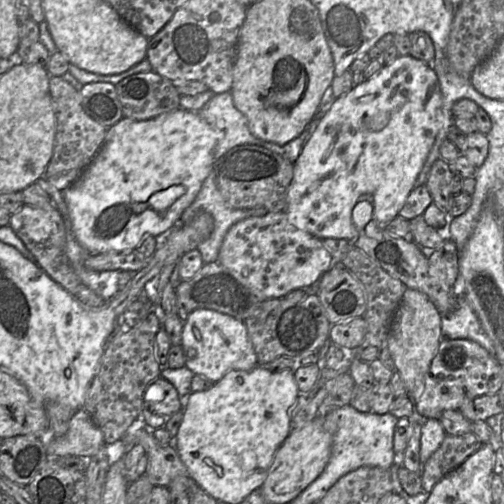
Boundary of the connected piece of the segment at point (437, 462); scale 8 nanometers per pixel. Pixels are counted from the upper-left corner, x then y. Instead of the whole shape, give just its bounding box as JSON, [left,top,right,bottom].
[421,432,482,494]

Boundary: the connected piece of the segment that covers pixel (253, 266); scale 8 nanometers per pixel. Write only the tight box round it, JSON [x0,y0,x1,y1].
[217,211,336,301]

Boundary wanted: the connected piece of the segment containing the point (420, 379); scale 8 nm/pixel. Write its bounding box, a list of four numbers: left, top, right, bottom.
[387,288,442,403]

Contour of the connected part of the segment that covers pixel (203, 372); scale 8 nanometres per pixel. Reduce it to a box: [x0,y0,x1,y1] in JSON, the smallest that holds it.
[182,309,260,383]

